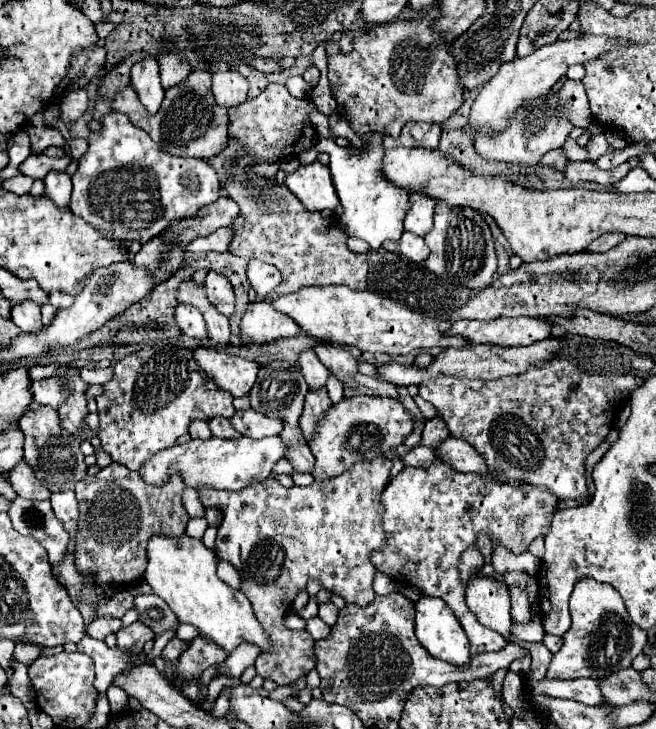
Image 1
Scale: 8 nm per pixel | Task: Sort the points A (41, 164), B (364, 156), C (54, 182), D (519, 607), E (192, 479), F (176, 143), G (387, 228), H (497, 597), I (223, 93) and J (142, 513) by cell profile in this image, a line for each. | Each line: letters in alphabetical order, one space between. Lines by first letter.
A
B G
C
D
E
F
H
I
J

